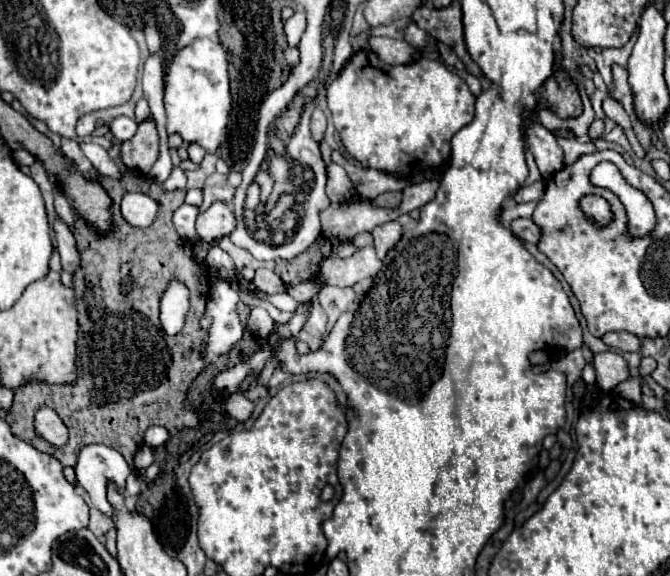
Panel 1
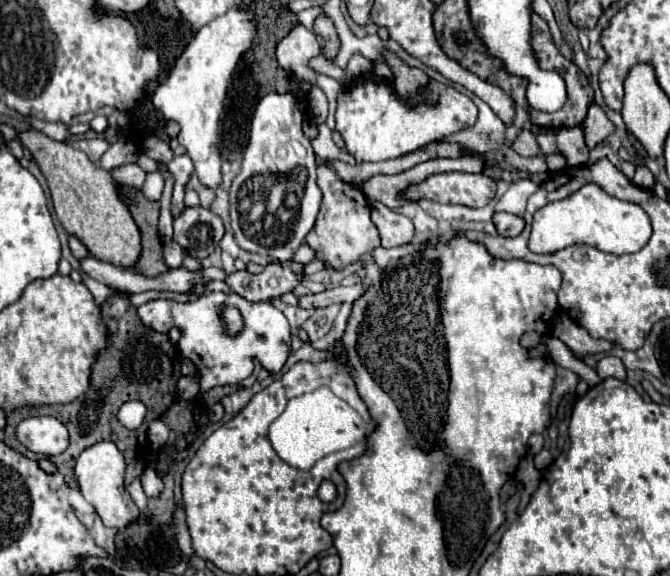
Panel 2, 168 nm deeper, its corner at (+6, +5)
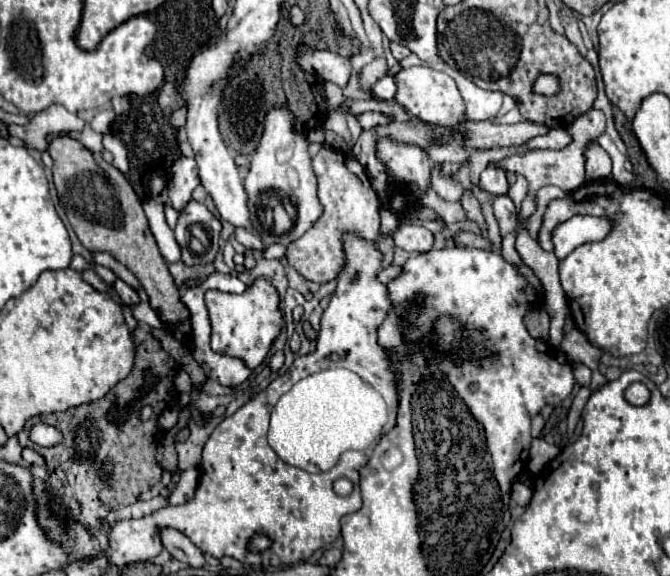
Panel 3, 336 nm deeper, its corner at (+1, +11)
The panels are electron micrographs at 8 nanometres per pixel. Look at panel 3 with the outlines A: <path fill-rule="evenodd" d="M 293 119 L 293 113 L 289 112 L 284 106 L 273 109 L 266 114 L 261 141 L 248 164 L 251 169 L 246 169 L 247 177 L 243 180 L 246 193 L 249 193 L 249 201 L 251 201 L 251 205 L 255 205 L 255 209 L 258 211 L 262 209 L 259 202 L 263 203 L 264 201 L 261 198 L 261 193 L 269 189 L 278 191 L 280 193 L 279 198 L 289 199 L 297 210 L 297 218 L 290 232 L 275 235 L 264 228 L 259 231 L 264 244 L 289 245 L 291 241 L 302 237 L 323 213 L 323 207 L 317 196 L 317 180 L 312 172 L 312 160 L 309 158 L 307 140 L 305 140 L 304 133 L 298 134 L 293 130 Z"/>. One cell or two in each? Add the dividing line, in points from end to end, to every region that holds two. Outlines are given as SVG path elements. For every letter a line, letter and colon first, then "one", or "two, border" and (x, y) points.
A: one

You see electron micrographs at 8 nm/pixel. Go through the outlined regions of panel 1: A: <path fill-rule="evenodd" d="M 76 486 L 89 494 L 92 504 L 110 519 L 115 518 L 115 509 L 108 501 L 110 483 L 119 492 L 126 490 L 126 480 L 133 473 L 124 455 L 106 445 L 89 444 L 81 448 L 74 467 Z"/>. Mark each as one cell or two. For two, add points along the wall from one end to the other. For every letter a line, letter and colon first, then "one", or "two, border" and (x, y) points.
A: one

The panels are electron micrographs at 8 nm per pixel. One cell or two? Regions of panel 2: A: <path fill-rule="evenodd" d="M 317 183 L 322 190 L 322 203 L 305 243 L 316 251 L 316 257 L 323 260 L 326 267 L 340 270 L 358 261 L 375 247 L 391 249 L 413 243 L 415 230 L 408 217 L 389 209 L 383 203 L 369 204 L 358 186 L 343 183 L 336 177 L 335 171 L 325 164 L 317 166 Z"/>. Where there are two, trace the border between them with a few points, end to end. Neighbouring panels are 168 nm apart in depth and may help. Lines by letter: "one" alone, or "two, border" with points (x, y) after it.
A: two, border (371, 204), (370, 220), (378, 231), (381, 245)

